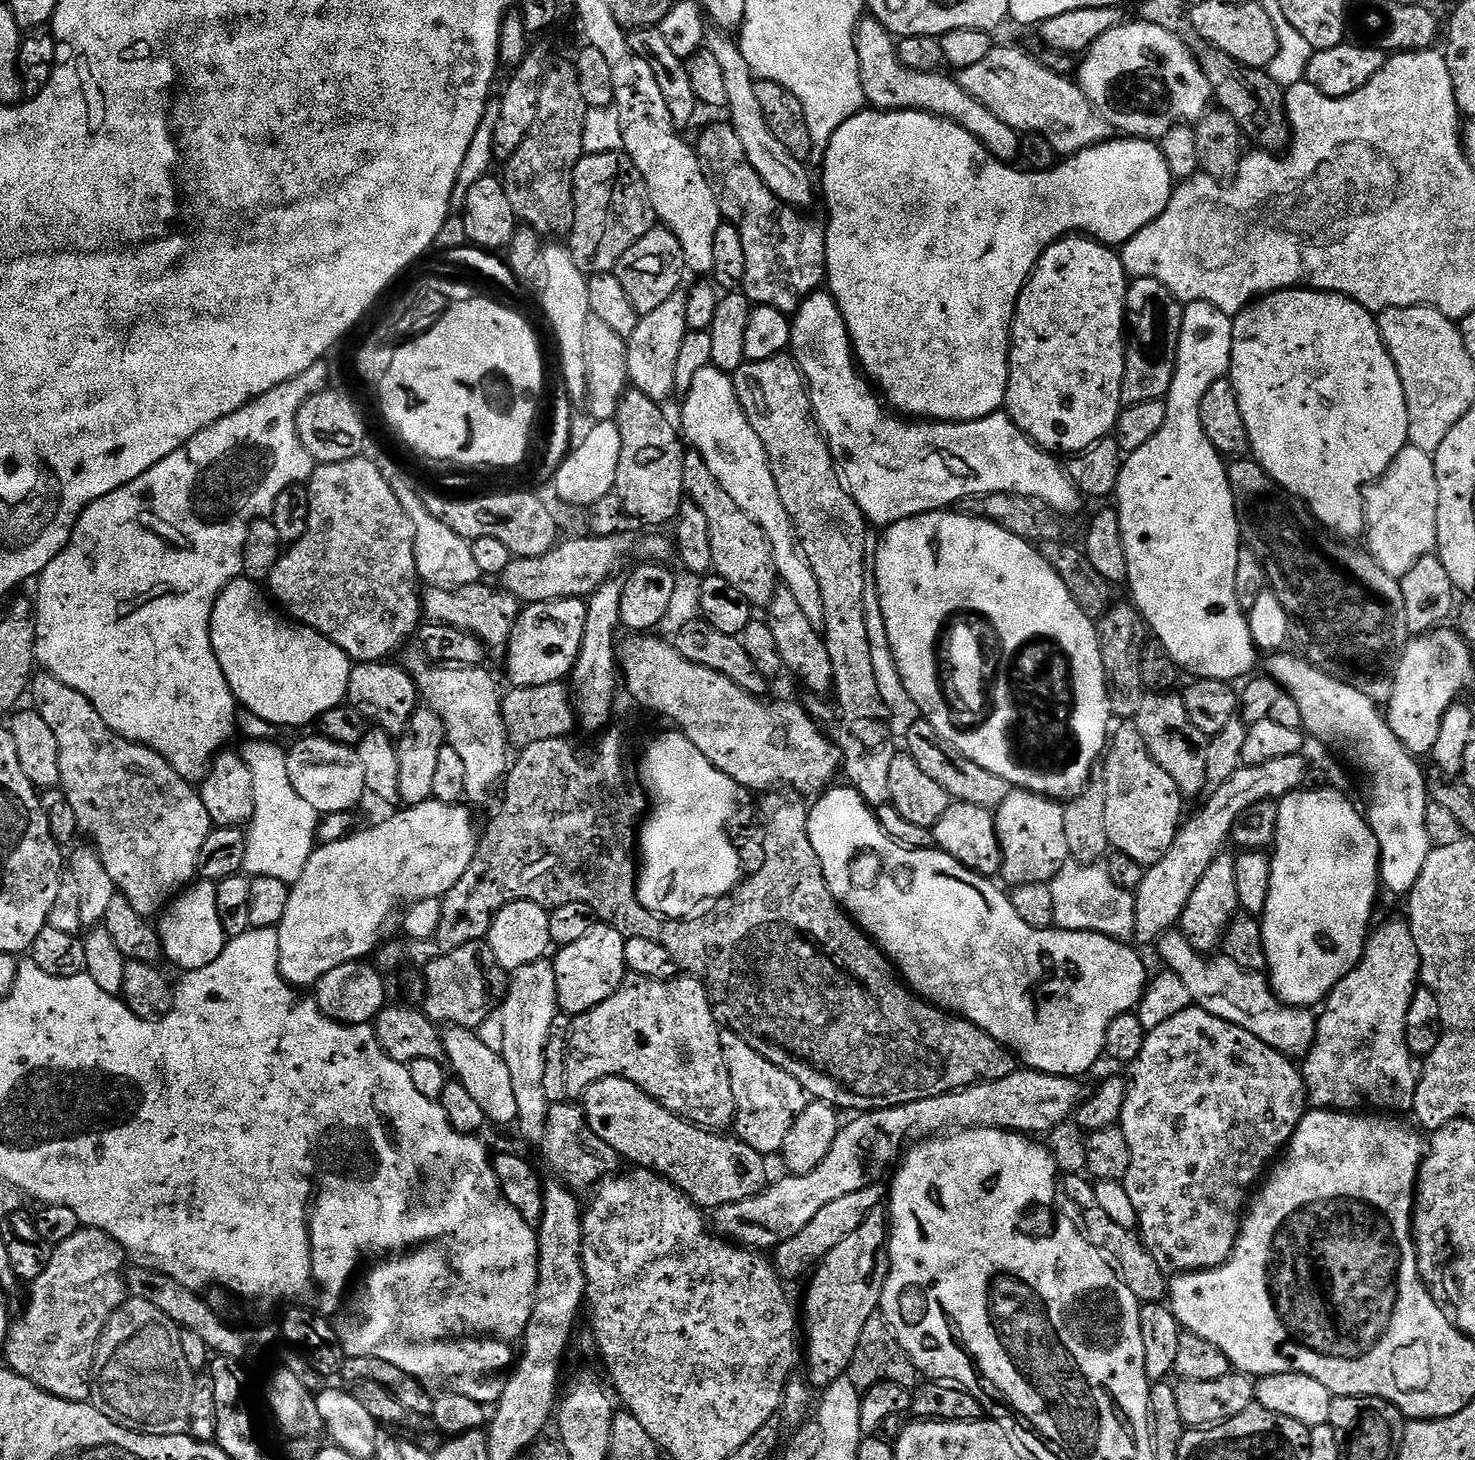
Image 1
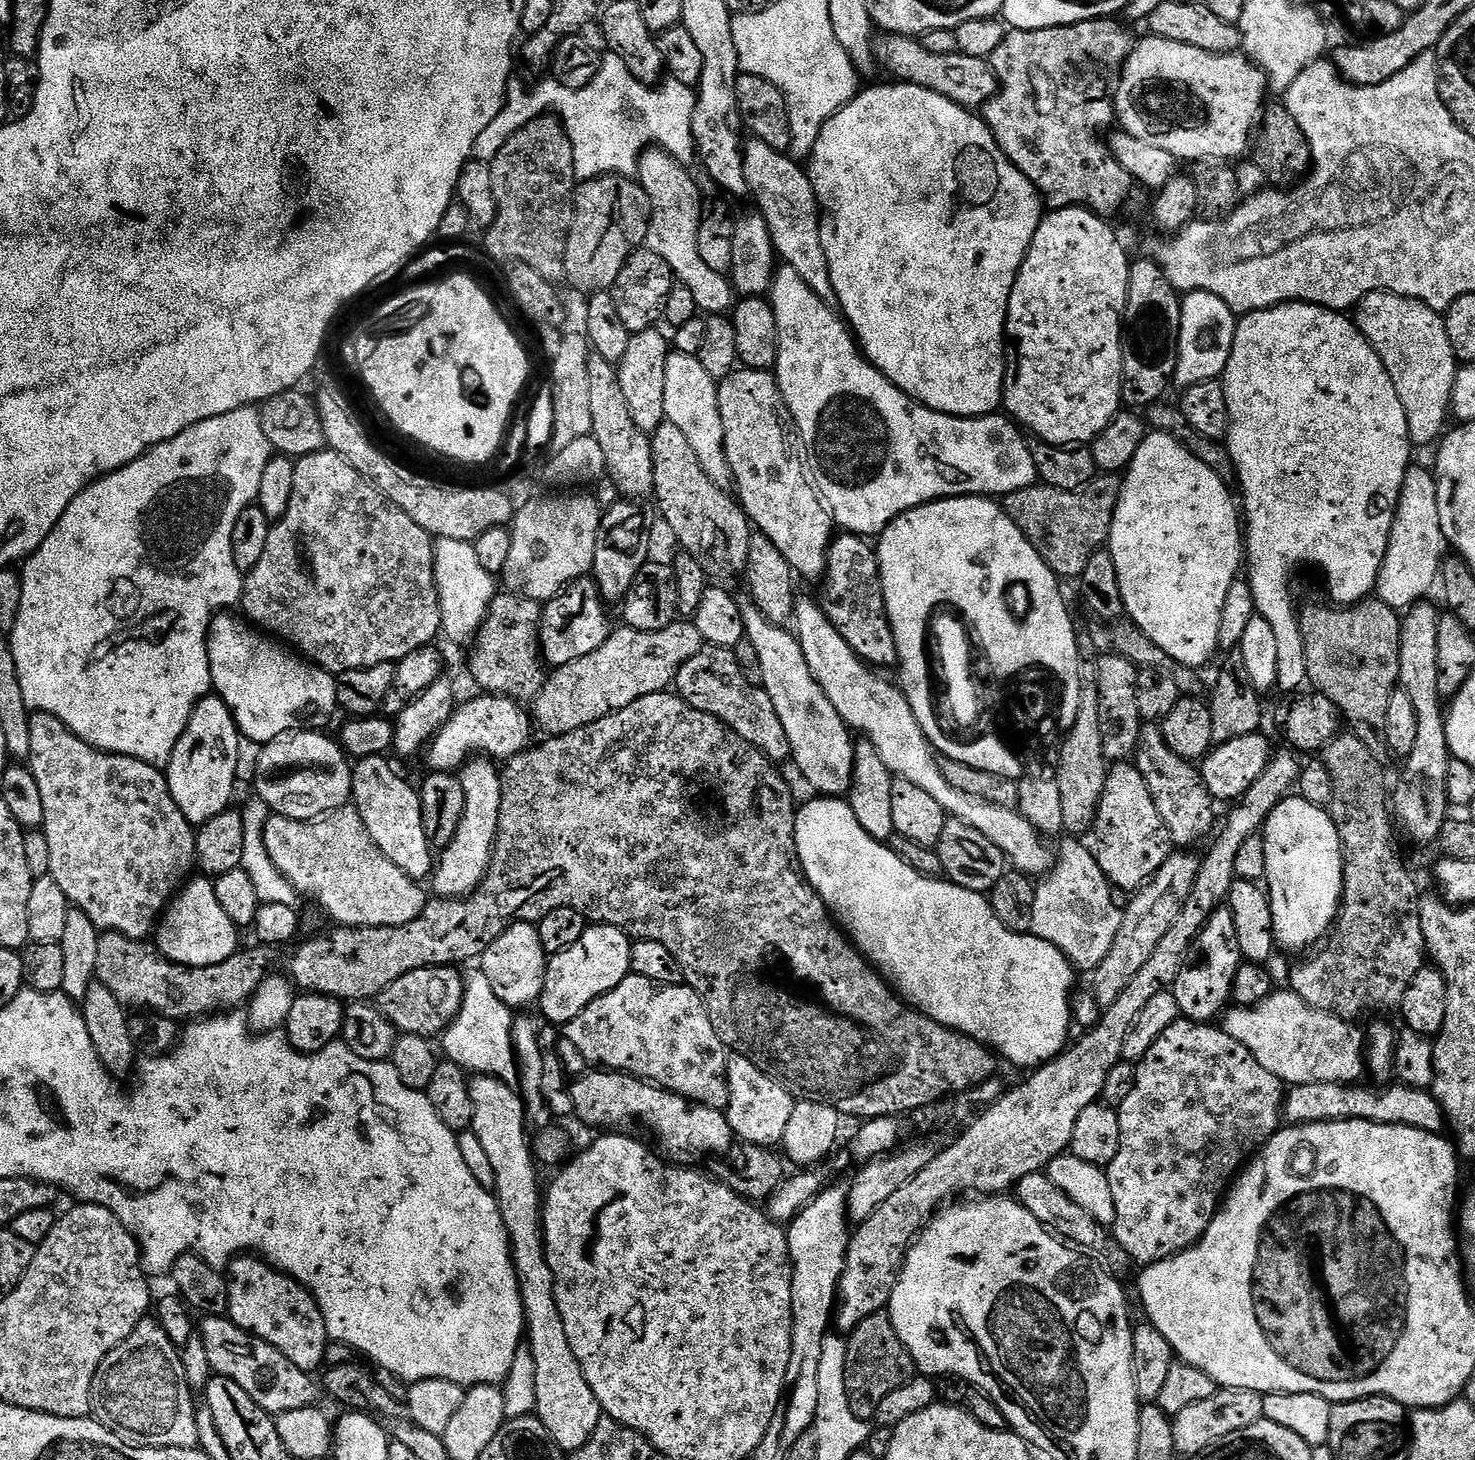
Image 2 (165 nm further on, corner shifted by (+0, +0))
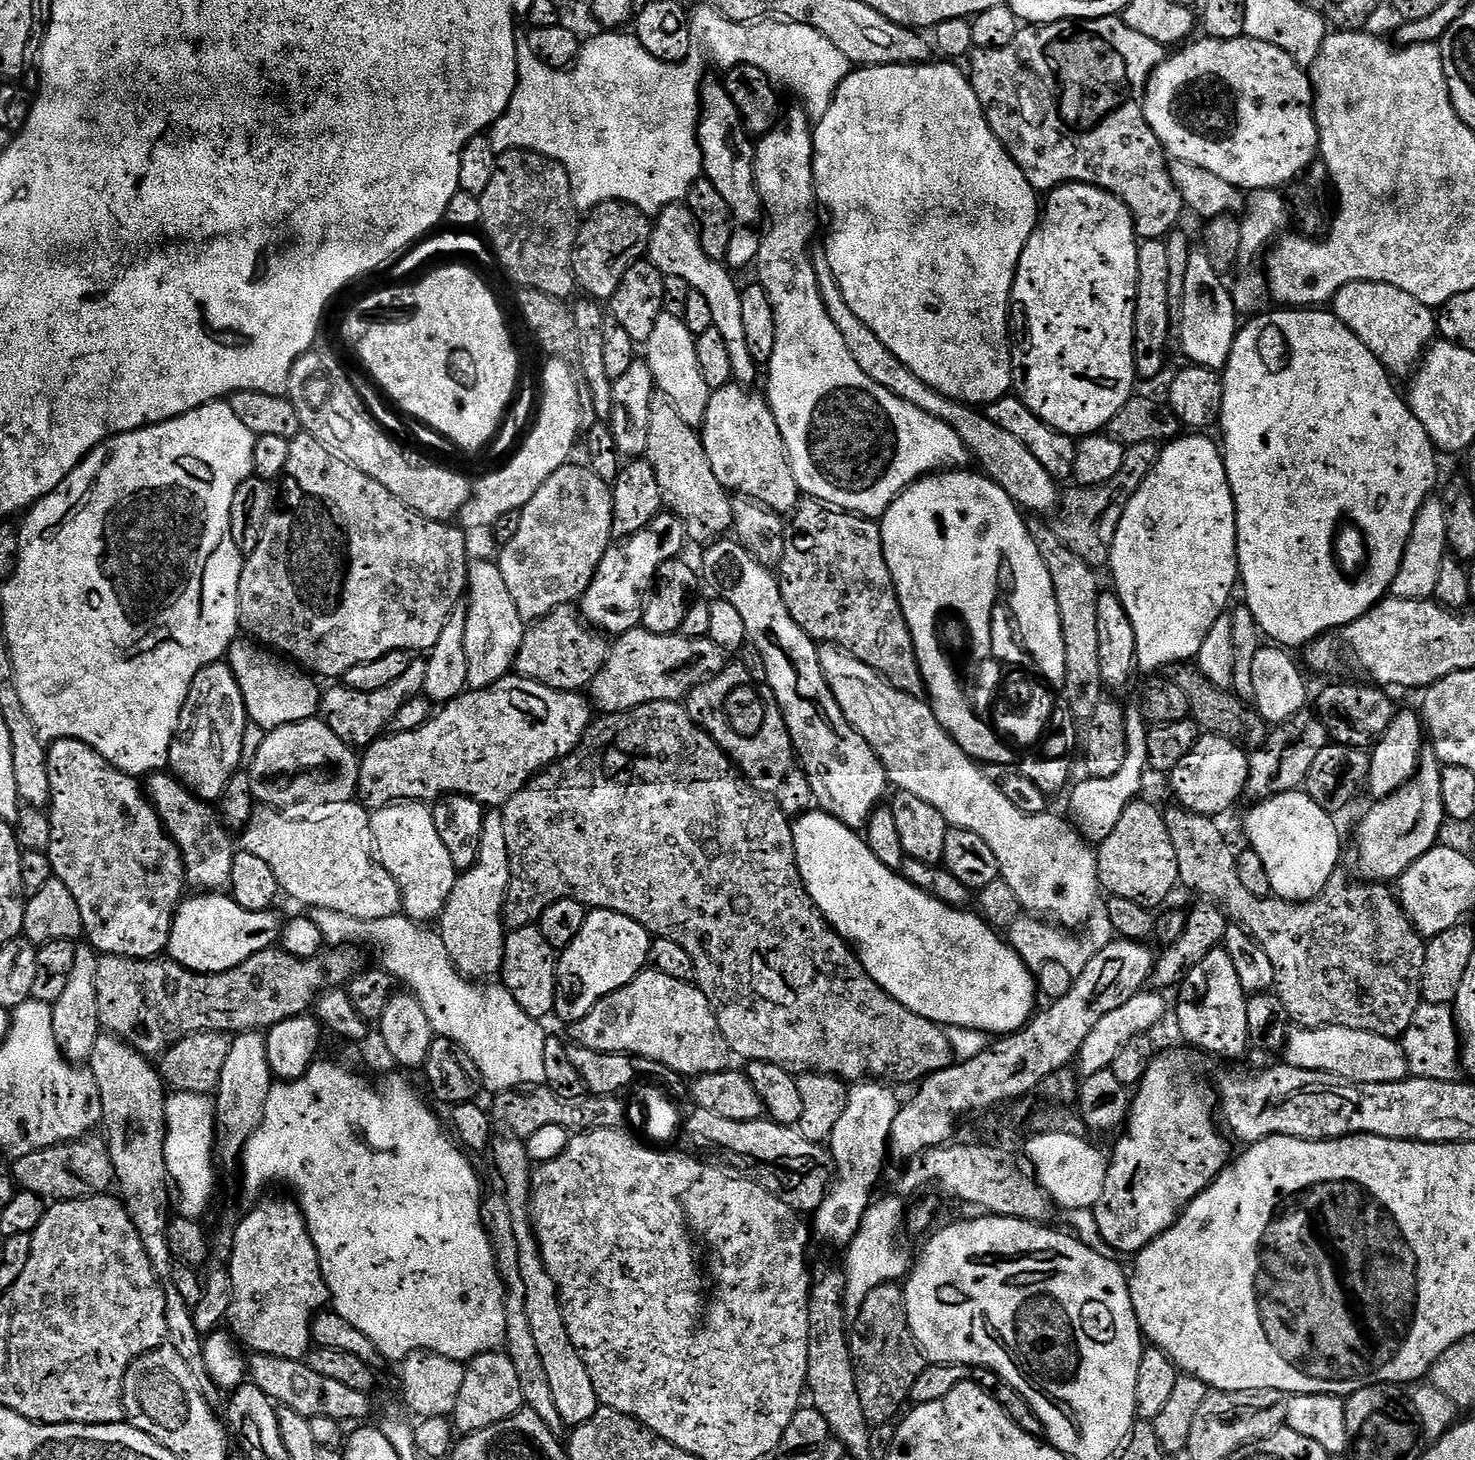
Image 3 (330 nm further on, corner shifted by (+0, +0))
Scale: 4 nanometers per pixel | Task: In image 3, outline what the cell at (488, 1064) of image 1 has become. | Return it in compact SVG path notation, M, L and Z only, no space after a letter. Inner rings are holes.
M504 1138L496 1148L496 1168L504 1179L502 1193L508 1200L513 1214L514 1234L517 1238L518 1265L521 1266L522 1282L526 1286L526 1313L529 1315L530 1327L534 1334L538 1354L549 1376L550 1388L558 1414L563 1423L575 1426L594 1418L594 1414L602 1407L600 1399L596 1397L594 1382L590 1382L590 1374L582 1362L582 1358L574 1350L570 1342L570 1334L566 1330L564 1311L560 1309L560 1293L554 1278L546 1270L544 1258L540 1255L540 1242L534 1231L534 1220L530 1215L530 1201L532 1200L532 1173L534 1164L528 1161L528 1152L521 1141L516 1138Z

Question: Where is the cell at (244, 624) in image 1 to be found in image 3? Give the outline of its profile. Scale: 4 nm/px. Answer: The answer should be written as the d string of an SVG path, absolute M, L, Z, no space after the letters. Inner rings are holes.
M237 638L228 646L226 662L236 675L242 698L246 702L248 719L255 727L257 724L263 730L281 728L313 719L321 711L322 688L320 692L319 686L315 684L317 681L305 669L281 658L275 651L251 639Z

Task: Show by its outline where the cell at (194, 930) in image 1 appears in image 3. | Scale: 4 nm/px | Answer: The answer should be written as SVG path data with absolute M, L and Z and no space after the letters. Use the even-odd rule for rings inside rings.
M219 891L194 895L198 896L181 900L168 943L167 955L183 968L192 972L229 972L283 939L286 916L278 908L246 911L231 895Z

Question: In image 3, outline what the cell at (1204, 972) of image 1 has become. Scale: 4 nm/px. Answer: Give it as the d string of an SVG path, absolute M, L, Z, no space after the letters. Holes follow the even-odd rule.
M1342 1026L1301 1028L1289 1031L1282 1053L1283 1063L1292 1068L1341 1076L1356 1084L1385 1084L1409 1079L1406 1054L1393 1037L1350 1030Z

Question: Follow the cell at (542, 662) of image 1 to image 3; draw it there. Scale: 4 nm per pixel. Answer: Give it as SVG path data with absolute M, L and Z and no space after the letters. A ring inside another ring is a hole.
M661 514L643 531L621 540L624 540L621 544L616 542L609 547L596 571L596 577L578 601L585 621L604 634L623 634L643 625L644 606L658 583L662 566L681 555L679 552L683 550L684 543L690 540L690 533L679 516Z

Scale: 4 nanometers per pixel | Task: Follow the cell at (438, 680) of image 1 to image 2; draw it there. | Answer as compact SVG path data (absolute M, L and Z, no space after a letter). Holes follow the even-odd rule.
M476 758L460 772L463 792L466 794L466 810L458 831L448 844L450 846L439 855L432 882L433 893L440 898L459 898L471 895L484 883L491 868L494 851L499 837L501 810L503 808L504 779L496 772L497 765L488 758ZM493 764L493 765L492 765ZM469 767L469 768L468 768ZM493 850L493 853L492 853Z

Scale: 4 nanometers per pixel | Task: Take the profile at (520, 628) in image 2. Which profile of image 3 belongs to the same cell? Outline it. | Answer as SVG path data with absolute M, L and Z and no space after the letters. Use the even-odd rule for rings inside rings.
M576 604L558 606L527 629L515 671L559 692L580 692L587 689L608 665L610 644L603 639L607 640L589 627Z

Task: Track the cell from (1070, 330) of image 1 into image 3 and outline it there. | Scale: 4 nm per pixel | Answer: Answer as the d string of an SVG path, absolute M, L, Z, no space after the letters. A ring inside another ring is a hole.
M1064 184L1047 193L1036 229L1022 250L1012 287L1014 347L1012 379L1015 395L1042 422L1073 438L1107 429L1108 423L1137 391L1136 295L1138 250L1136 227L1128 207L1093 184Z

